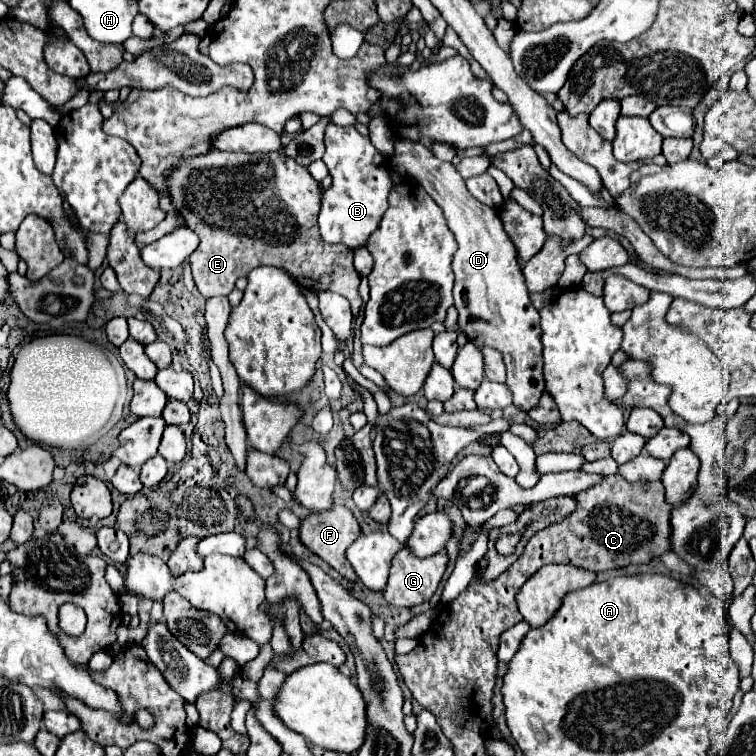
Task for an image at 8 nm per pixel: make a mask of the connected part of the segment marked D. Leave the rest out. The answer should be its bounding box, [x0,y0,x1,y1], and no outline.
[390,137,544,413]

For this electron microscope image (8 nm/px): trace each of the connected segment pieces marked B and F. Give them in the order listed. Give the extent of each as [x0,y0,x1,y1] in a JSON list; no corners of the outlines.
[[318,123,392,249],[300,505,360,581]]

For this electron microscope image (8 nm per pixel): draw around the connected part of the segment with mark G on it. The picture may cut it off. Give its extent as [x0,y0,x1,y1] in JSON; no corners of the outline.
[384,547,446,607]

